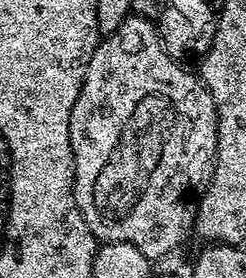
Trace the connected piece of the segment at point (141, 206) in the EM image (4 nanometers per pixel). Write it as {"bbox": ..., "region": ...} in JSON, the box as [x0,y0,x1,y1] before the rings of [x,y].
{"bbox":[70,16,218,260],"region":[[[131,16],[126,18],[120,28],[105,35],[99,41],[96,52],[92,52],[92,60],[88,60],[88,72],[84,76],[84,84],[80,88],[80,96],[76,96],[76,104],[72,108],[70,121],[70,139],[72,140],[72,156],[74,157],[74,195],[76,204],[99,243],[127,242],[136,248],[145,258],[157,260],[170,254],[194,229],[196,207],[214,174],[214,158],[218,154],[218,113],[210,90],[203,84],[197,73],[185,70],[185,65],[171,58],[164,48],[162,37],[158,34],[155,23],[149,18]]]}

